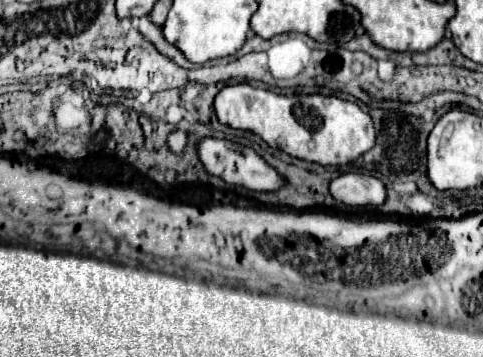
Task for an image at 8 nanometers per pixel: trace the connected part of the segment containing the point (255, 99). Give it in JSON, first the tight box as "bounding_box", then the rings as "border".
{"bounding_box":[215,84,375,166],"border":[[[235,84],[225,86],[217,94],[215,112],[221,124],[255,132],[271,148],[279,148],[289,156],[317,162],[321,166],[351,164],[375,146],[375,128],[369,114],[355,102],[347,102],[337,96],[285,96],[265,88],[253,88],[249,84]]]}

